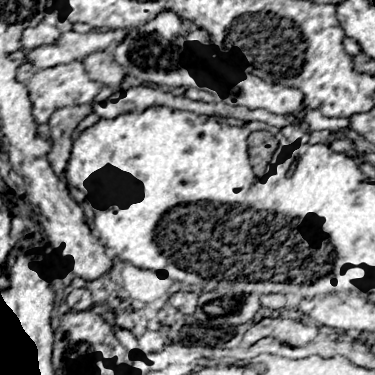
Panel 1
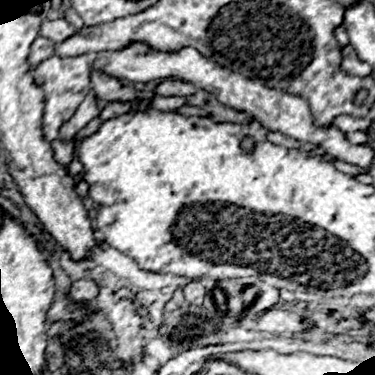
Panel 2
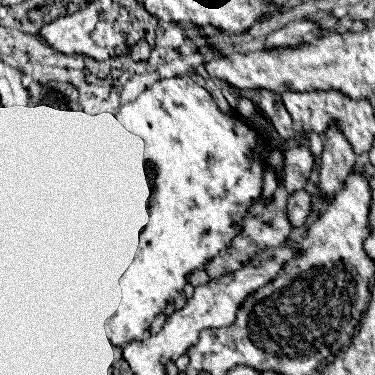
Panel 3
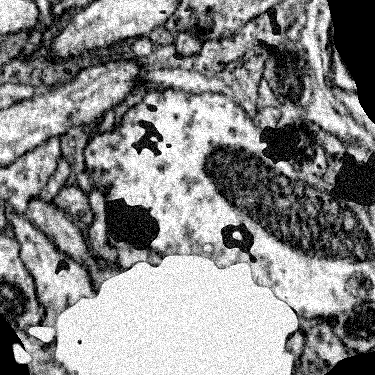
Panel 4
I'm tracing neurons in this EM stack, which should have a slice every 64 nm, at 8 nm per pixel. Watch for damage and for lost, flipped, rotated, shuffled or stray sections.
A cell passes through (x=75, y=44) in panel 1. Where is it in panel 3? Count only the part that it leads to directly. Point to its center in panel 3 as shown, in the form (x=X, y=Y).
(x=287, y=328)

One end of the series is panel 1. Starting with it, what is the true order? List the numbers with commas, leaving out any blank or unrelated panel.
1, 2, 4, 3

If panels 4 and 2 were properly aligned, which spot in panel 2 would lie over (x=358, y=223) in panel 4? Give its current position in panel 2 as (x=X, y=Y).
(x=347, y=284)

